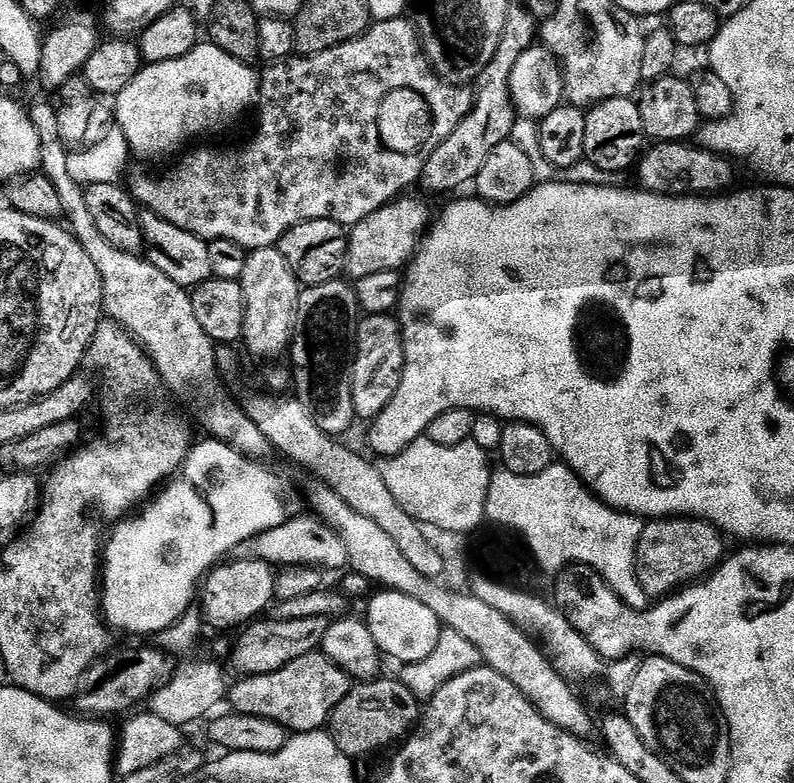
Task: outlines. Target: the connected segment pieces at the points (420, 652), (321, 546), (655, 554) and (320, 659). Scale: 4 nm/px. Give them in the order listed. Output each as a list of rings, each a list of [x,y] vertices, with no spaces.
[[[391,590],[377,591],[377,596],[368,604],[368,616],[366,623],[370,634],[374,634],[374,642],[379,646],[381,653],[392,660],[397,660],[397,665],[421,663],[424,659],[430,658],[439,644],[442,631],[442,622],[423,602],[418,602],[418,598],[412,598],[410,594],[402,594]]]
[[[291,517],[278,527],[261,535],[233,544],[231,557],[234,560],[264,560],[275,566],[326,566],[332,570],[349,567],[351,548],[337,533],[335,527],[312,518]]]
[[[694,516],[656,518],[645,523],[636,555],[636,573],[649,597],[664,598],[716,571],[726,559],[725,533],[709,520]]]
[[[323,654],[303,656],[282,670],[265,676],[249,674],[230,688],[230,703],[241,715],[272,719],[289,733],[319,732],[331,721],[332,711],[339,706],[354,686],[347,672]]]

